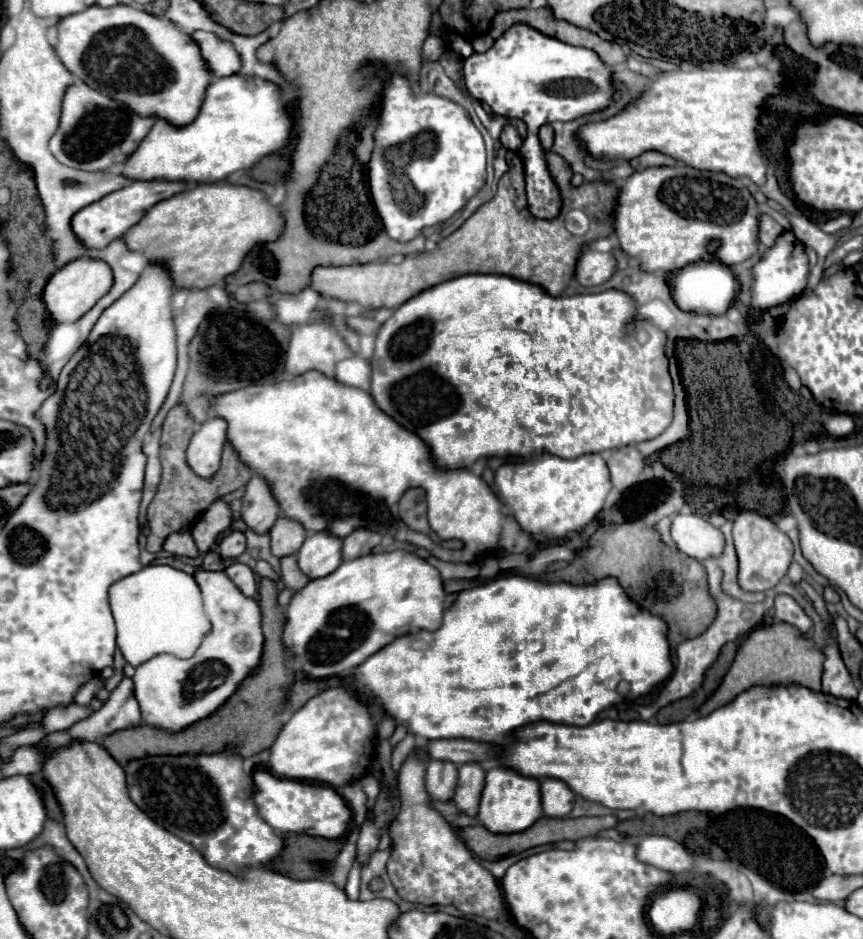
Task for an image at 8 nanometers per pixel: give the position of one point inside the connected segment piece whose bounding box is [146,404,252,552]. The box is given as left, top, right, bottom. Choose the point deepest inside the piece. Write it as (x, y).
(182, 498)

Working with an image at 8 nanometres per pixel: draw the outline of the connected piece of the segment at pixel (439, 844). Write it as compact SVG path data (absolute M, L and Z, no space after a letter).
M408 758L400 768L398 790L402 798L400 814L392 820L390 838L392 854L388 860L388 876L402 900L422 906L456 906L462 914L482 916L488 920L510 920L504 896L496 878L484 870L468 852L464 842L454 834L452 826L440 812L430 806L424 790L424 764Z

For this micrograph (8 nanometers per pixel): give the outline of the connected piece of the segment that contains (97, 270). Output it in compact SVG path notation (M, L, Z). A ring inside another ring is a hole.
M78 258L64 268L60 268L46 284L42 292L42 300L46 304L46 312L56 324L72 324L80 320L110 288L112 288L112 272L106 262L92 260L92 258Z

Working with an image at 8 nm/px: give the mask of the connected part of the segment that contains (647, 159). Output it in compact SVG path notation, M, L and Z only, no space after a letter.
M644 152L642 156L630 160L630 166L640 170L640 168L648 168L648 166L676 166L678 162L672 156L660 154L660 152Z

